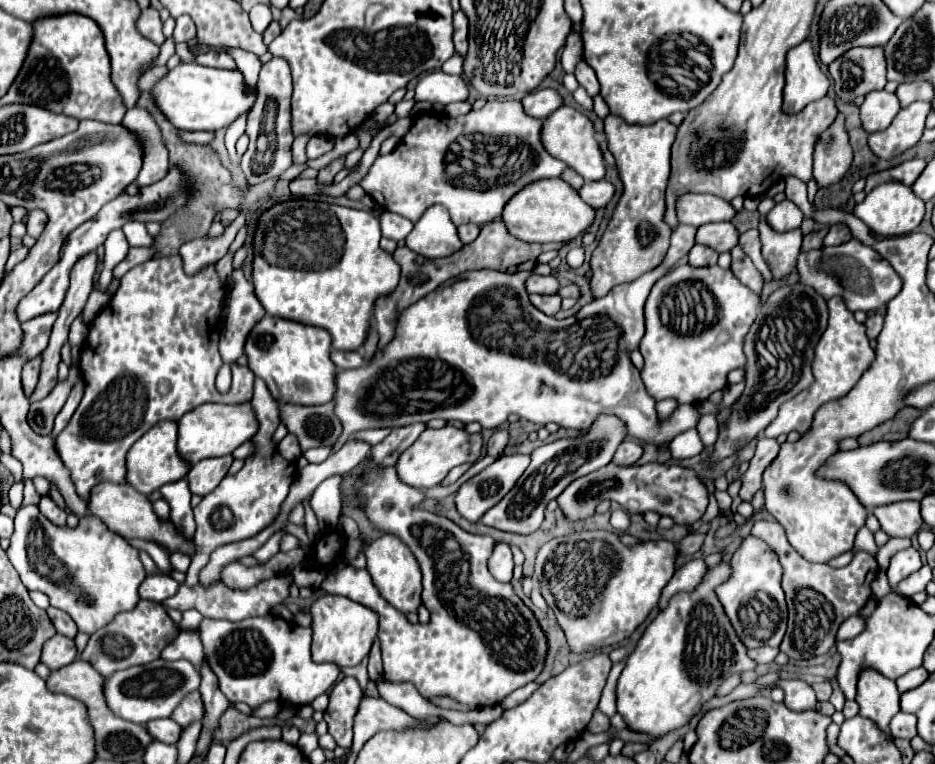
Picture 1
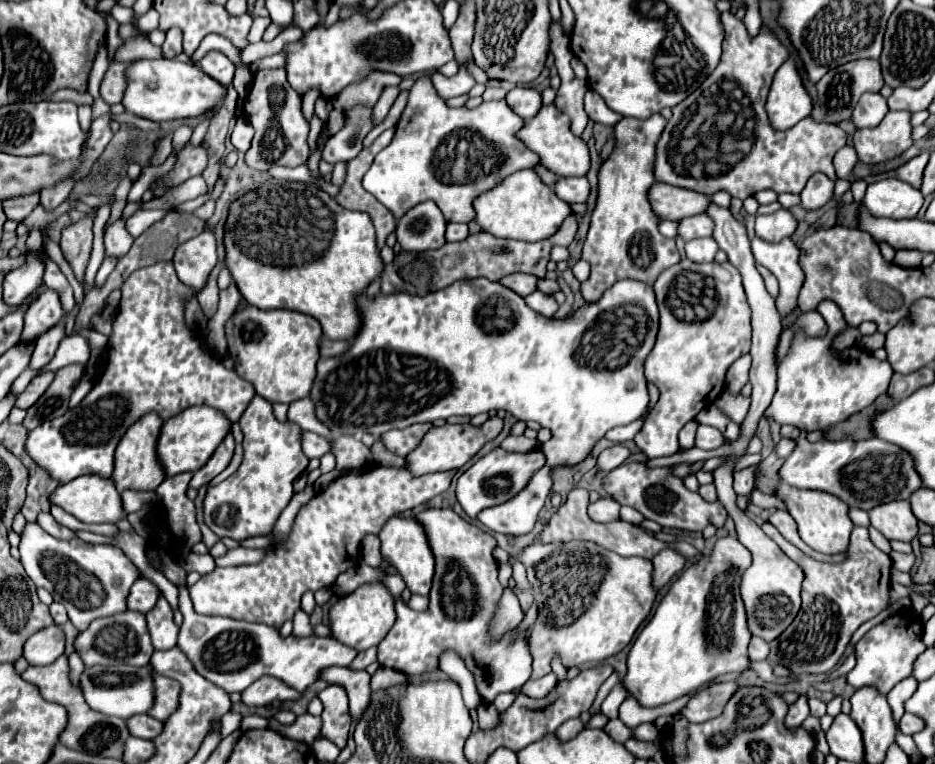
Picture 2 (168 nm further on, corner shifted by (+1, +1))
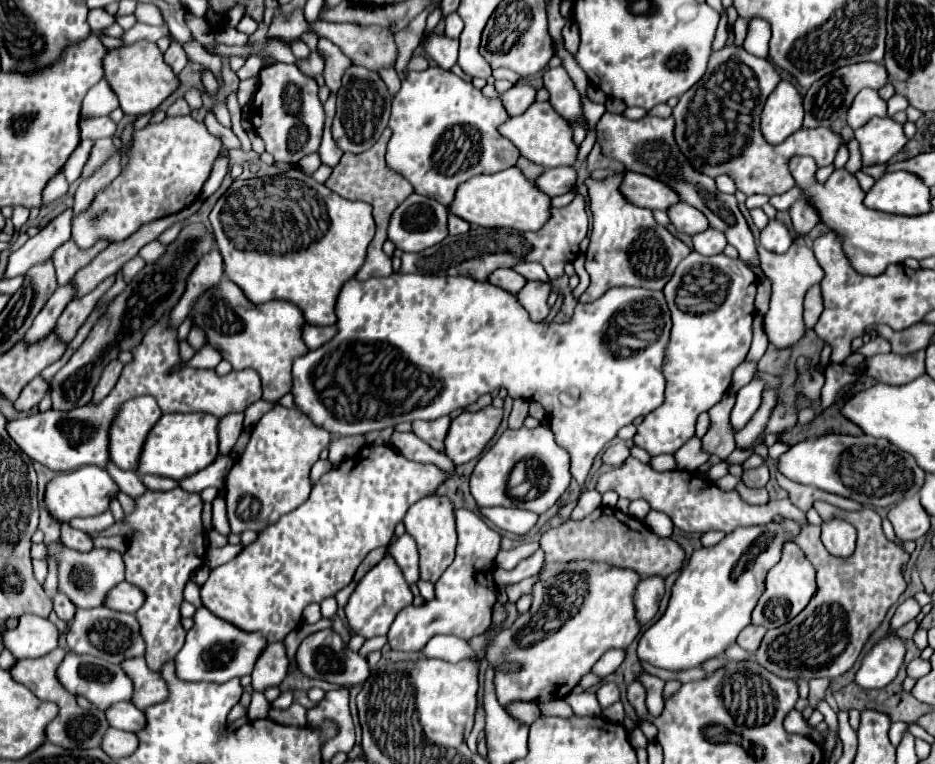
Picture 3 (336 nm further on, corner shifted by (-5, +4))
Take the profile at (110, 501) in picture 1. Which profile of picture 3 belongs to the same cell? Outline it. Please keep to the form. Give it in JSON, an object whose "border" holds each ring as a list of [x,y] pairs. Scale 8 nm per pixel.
{"border":[[[87,466],[79,468],[75,472],[59,472],[45,490],[45,508],[49,516],[59,522],[67,524],[73,518],[85,518],[85,516],[97,516],[109,508],[109,500],[117,496],[117,484],[111,480],[111,476],[103,468]]]}

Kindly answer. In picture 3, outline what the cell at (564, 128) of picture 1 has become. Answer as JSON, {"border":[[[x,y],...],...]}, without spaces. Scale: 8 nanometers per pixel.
{"border":[[[535,102],[527,112],[509,118],[505,124],[499,126],[499,134],[511,140],[523,158],[543,166],[543,168],[557,168],[557,166],[573,166],[577,160],[577,146],[573,144],[571,128],[565,120],[551,108],[549,102]]]}

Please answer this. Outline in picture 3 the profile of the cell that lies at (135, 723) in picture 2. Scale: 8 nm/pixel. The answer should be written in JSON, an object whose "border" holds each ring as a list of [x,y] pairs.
{"border":[[[119,702],[113,704],[111,708],[105,710],[107,722],[117,728],[117,730],[127,730],[127,732],[137,732],[145,726],[145,718],[143,712],[139,708],[135,708],[131,702]]]}

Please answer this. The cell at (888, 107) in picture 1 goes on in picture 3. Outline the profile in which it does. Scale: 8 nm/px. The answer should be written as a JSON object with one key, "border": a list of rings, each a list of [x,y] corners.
{"border":[[[861,90],[847,112],[847,124],[855,130],[867,124],[871,118],[885,114],[887,114],[885,100],[875,90]]]}

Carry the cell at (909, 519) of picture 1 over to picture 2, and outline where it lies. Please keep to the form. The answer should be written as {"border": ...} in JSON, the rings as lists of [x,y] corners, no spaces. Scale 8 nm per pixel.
{"border":[[[891,501],[877,505],[869,511],[871,525],[881,531],[887,539],[911,541],[917,537],[917,519],[911,511],[909,501]]]}

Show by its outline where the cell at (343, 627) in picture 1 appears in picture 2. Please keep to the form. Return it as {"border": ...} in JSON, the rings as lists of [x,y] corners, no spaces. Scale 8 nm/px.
{"border":[[[363,585],[357,591],[339,597],[337,603],[329,609],[329,629],[331,637],[347,647],[353,647],[355,651],[367,651],[369,647],[375,647],[381,643],[381,639],[389,633],[389,629],[395,623],[395,609],[393,609],[393,597],[385,587],[379,585]]]}

